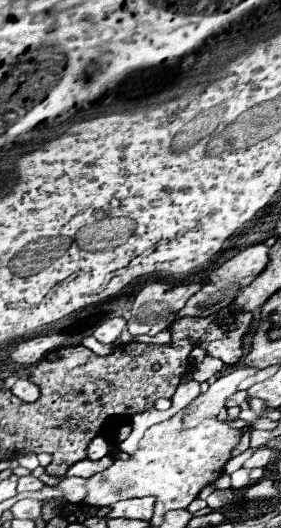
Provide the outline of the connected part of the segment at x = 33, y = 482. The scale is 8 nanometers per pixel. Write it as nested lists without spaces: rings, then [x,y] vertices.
[[[26,475],[26,477],[18,479],[18,491],[36,491],[40,487],[44,487],[44,483],[40,479],[36,479],[34,475]]]

